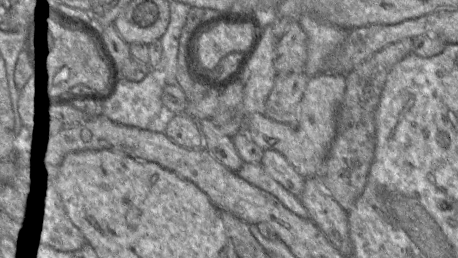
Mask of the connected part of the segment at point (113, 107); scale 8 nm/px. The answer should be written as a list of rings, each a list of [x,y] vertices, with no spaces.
[[[152,69],[151,72],[139,82],[122,78],[114,95],[104,103],[103,115],[115,123],[148,129],[150,123],[158,117],[166,106],[162,103],[162,93],[166,86],[164,73],[160,69]]]

